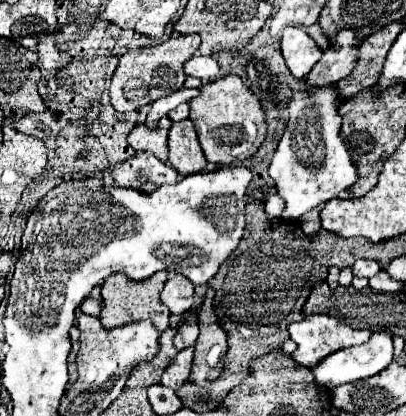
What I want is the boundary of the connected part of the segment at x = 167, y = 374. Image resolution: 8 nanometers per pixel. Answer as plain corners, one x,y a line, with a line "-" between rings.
185,348
179,350
177,356
173,358
173,362
163,370
161,374
161,382
173,390
177,390
189,376
191,372
191,360
193,360
193,348

